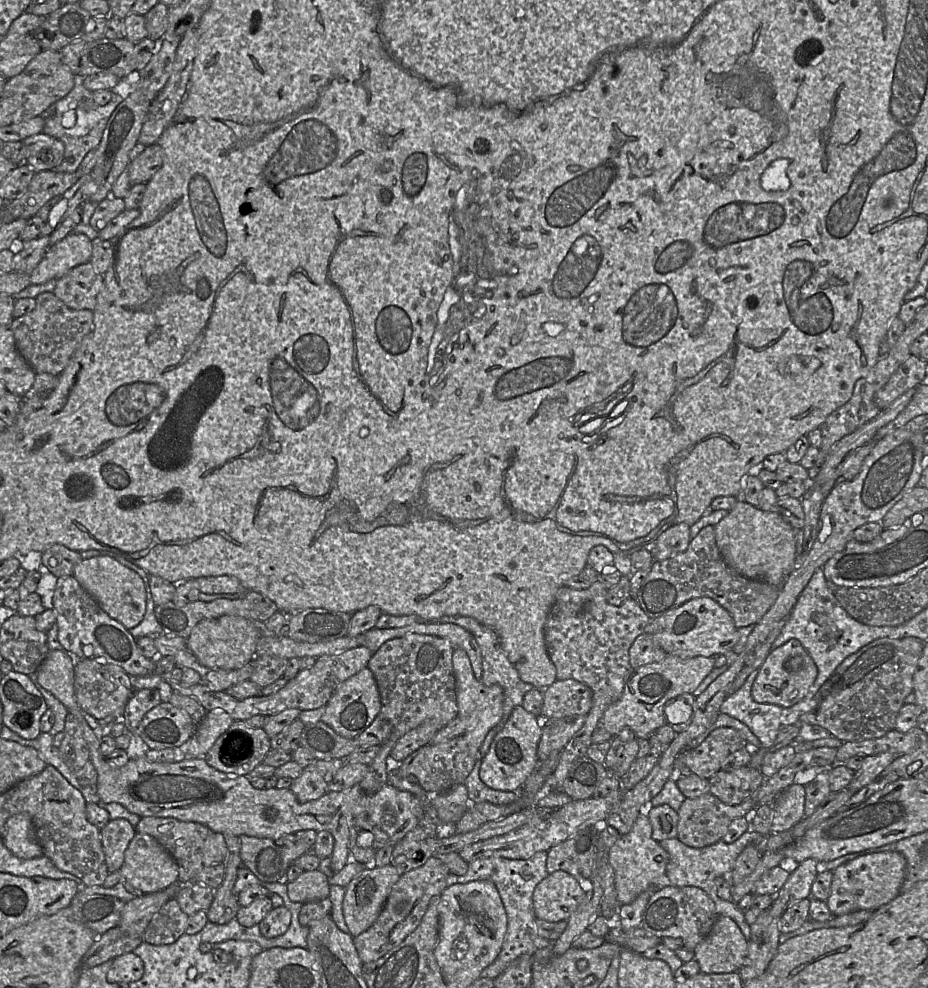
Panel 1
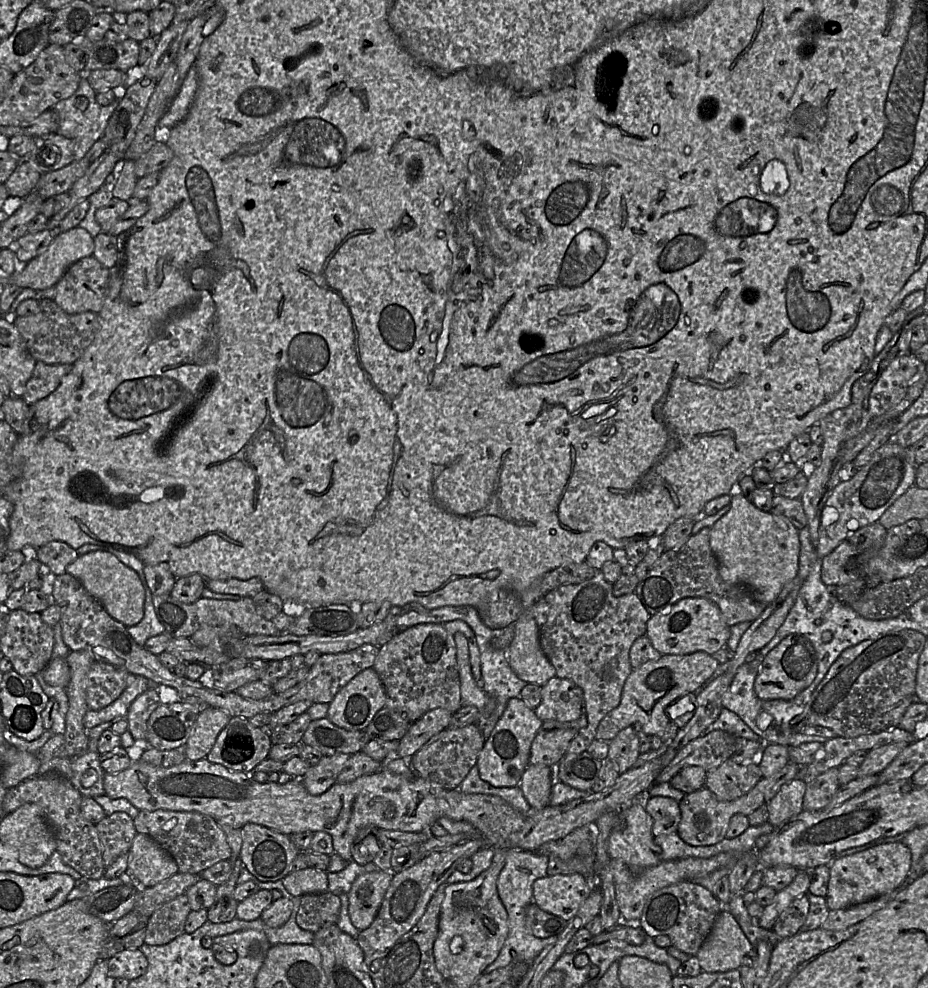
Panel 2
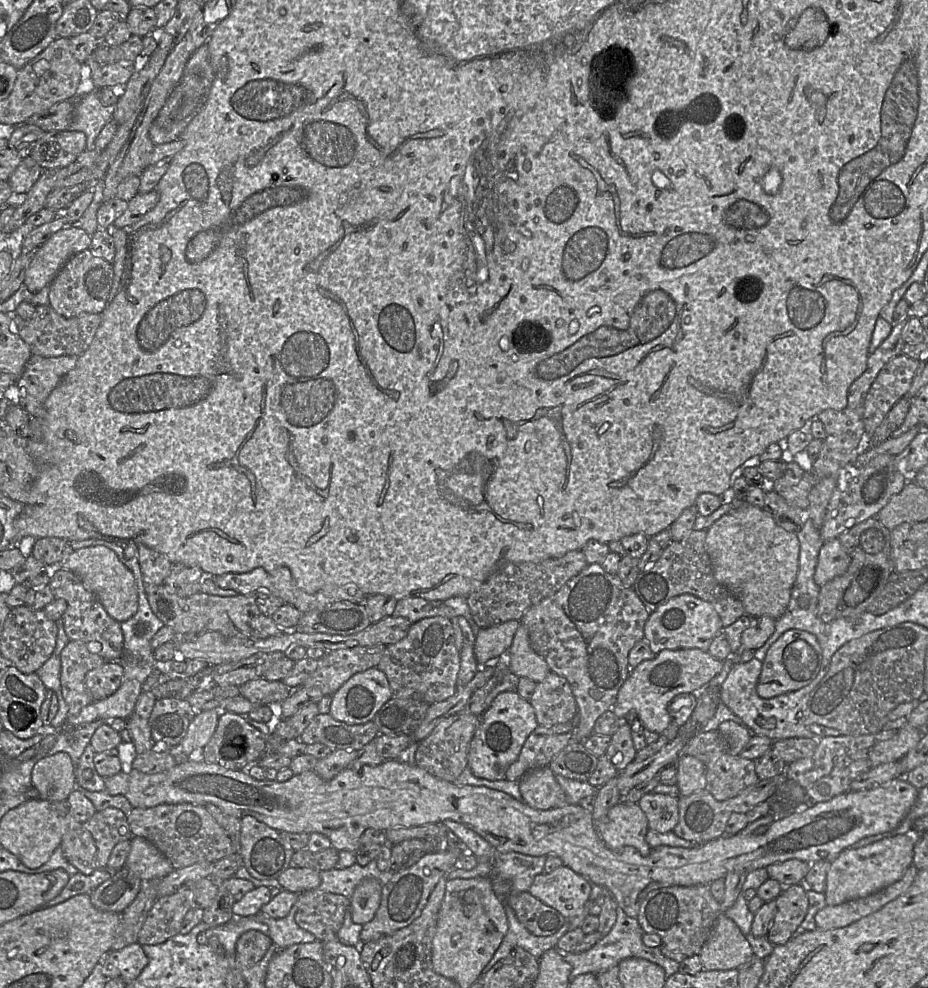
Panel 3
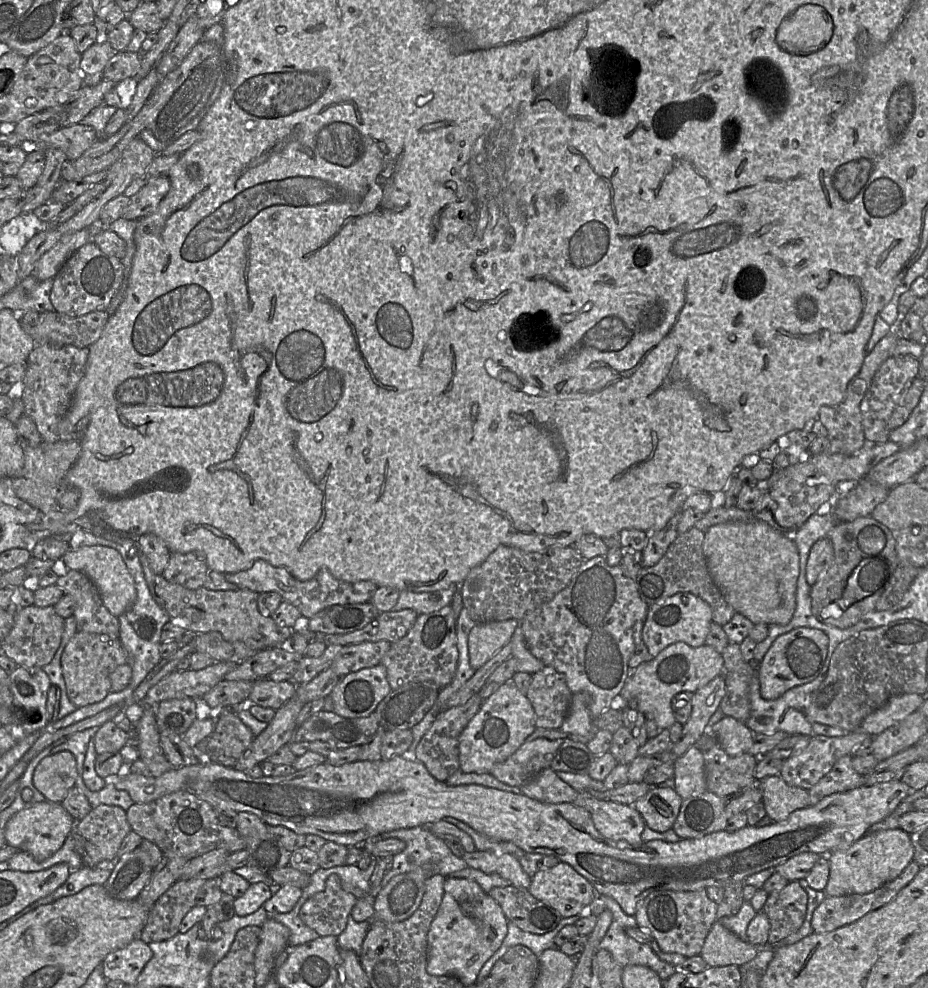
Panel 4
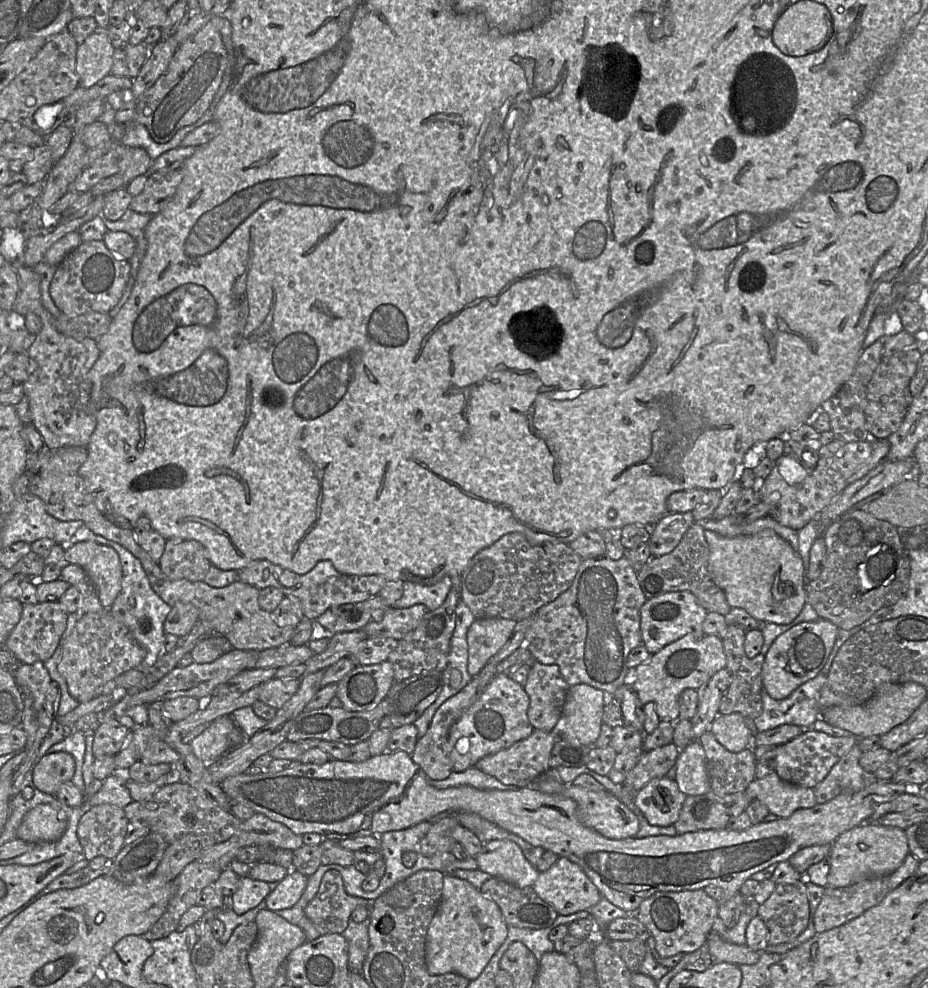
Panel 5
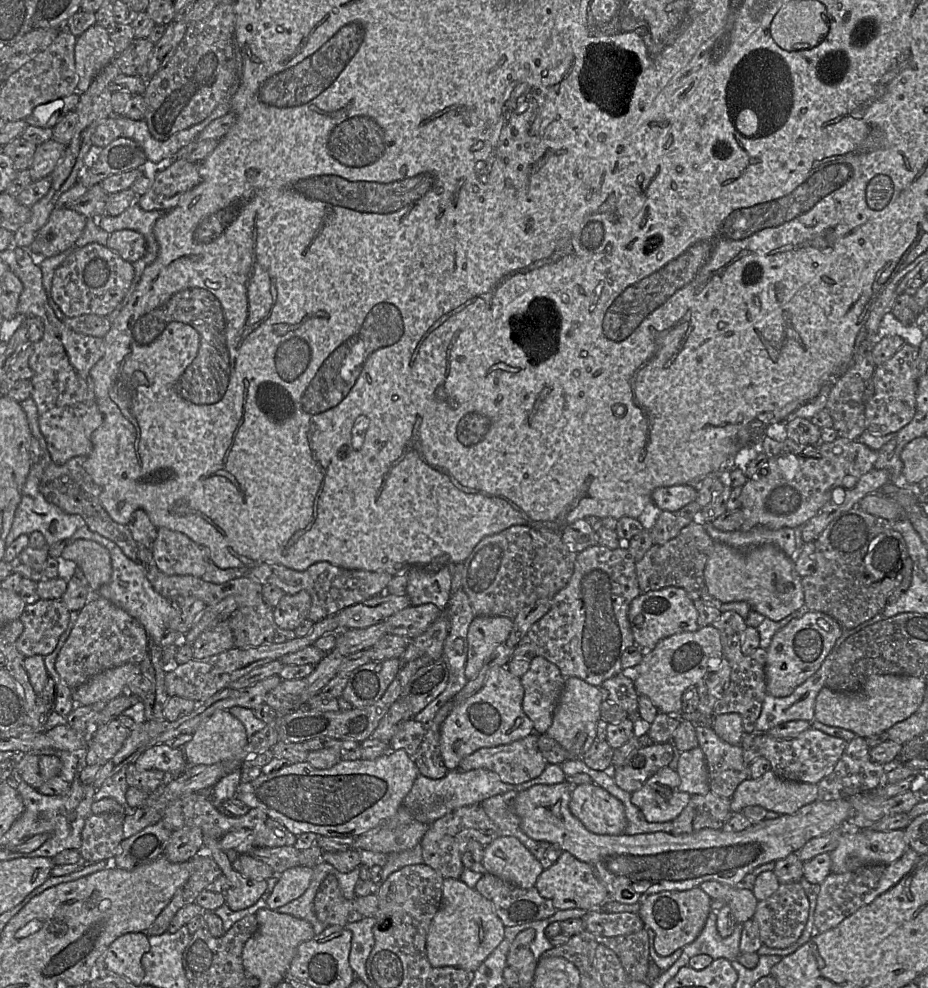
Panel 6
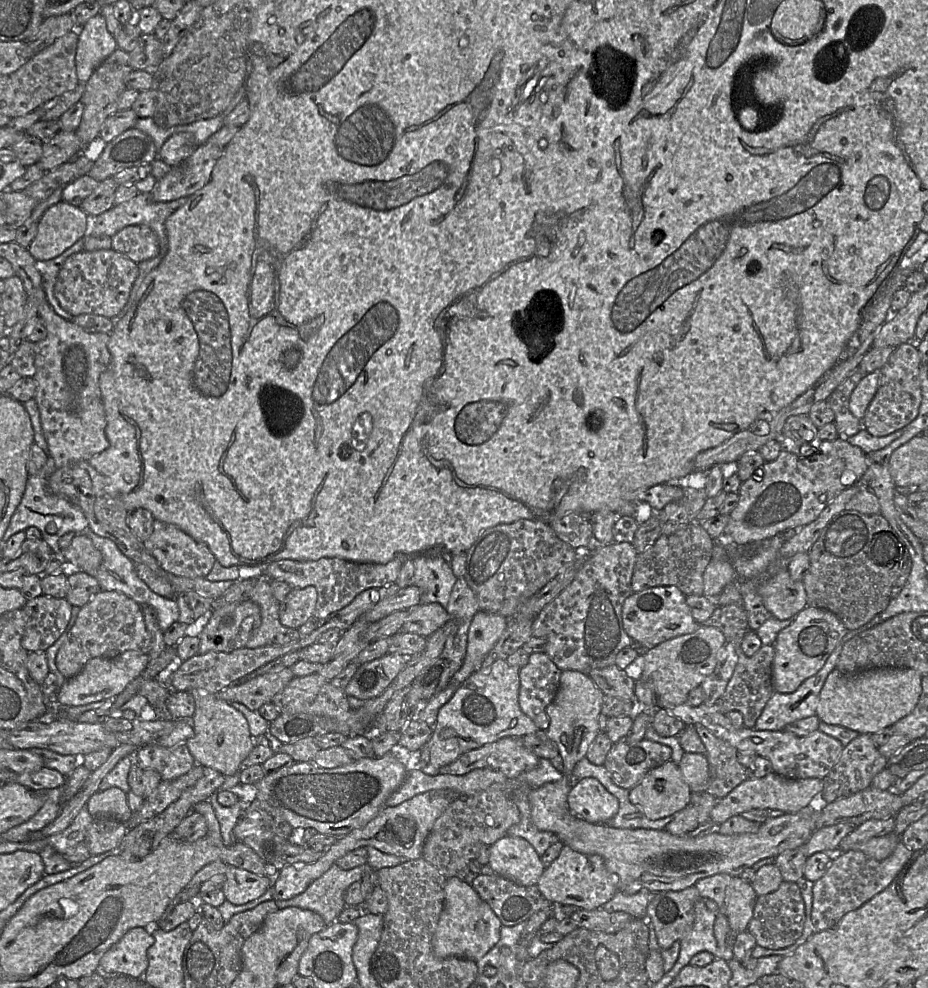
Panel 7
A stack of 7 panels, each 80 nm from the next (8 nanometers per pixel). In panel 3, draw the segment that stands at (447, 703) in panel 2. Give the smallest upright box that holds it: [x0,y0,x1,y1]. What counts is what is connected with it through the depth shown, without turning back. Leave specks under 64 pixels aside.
[377,616,460,705]

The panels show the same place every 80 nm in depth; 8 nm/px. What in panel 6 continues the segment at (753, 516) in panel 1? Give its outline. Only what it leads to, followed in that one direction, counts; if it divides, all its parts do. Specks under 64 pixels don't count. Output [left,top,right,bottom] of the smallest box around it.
[704,542,806,621]

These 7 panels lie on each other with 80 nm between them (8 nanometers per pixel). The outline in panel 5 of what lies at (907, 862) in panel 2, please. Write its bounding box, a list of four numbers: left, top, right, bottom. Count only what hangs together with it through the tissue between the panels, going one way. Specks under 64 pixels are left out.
[827,822,909,888]

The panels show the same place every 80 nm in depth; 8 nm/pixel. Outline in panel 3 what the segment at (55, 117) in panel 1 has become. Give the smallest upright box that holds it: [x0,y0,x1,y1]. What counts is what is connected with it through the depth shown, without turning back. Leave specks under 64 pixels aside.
[67,90,116,149]

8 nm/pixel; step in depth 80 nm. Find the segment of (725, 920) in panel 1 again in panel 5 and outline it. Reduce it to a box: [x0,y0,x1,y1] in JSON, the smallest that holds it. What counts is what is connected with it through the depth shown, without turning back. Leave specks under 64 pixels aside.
[706,930,760,965]

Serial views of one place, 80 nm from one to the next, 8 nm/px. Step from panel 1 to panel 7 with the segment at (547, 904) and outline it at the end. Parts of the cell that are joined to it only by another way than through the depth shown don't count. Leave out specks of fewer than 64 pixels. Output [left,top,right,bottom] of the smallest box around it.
[536,845,618,910]

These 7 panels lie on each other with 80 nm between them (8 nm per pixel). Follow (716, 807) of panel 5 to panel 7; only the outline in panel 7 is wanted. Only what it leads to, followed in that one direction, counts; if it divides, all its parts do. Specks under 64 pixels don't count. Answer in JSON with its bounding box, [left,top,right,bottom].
[665,792,719,837]

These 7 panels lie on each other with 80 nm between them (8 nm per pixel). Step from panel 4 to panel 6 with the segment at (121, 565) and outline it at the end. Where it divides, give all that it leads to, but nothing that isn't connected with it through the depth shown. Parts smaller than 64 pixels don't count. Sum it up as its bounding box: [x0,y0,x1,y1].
[61,539,112,596]

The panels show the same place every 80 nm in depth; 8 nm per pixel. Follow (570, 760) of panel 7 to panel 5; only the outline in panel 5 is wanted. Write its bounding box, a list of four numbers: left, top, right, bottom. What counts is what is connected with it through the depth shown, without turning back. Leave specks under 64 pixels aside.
[552,684,603,746]

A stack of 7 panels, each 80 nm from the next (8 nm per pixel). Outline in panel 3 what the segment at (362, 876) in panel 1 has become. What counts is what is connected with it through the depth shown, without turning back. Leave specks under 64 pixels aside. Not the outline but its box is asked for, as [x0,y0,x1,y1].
[350,878,383,925]

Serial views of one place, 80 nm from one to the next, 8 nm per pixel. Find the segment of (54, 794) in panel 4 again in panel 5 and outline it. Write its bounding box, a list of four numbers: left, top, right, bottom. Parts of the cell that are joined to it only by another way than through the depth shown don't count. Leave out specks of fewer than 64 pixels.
[32,752,75,795]

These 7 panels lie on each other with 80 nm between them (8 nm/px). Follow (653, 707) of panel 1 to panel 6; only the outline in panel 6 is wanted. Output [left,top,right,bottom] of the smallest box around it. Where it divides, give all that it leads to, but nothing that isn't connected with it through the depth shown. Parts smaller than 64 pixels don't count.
[634,626,724,717]

